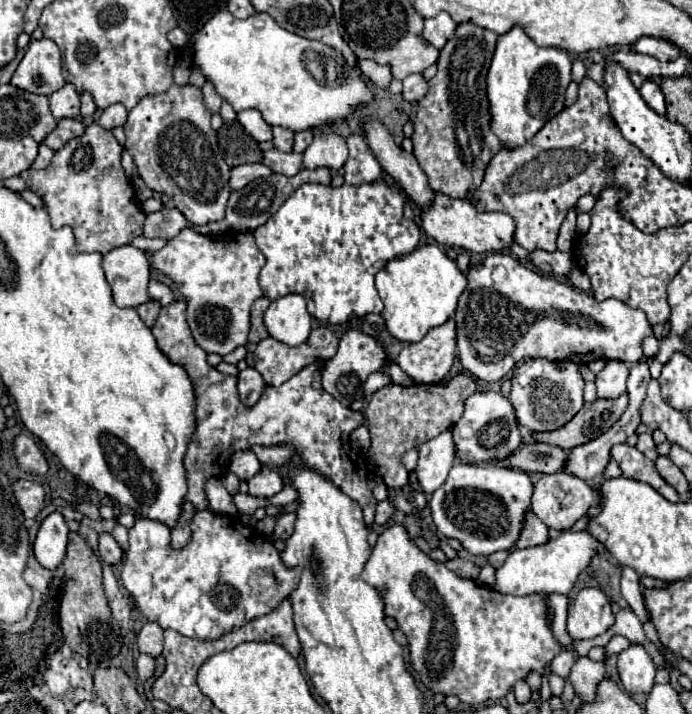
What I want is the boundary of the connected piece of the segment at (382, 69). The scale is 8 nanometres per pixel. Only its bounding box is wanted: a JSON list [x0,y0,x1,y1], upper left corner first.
[357,60,391,88]

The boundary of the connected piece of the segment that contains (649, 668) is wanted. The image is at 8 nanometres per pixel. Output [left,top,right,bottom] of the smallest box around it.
[619,644,655,694]

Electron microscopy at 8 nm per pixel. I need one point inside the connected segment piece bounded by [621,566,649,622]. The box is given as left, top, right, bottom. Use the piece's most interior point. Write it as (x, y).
(629, 580)

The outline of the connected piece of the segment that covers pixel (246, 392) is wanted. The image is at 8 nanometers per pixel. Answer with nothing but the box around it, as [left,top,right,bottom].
[237,368,265,408]

